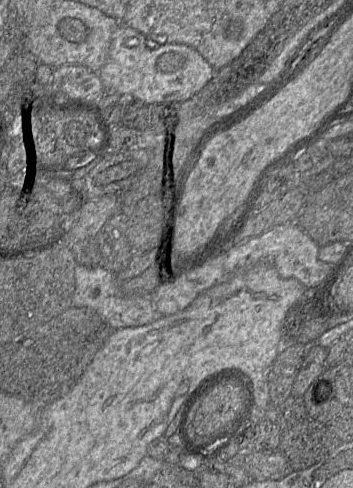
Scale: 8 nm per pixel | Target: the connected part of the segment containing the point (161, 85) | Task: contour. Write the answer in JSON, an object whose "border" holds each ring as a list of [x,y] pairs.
{"border":[[[122,23],[113,34],[107,60],[98,72],[105,90],[115,90],[124,100],[141,101],[147,106],[185,102],[198,93],[214,73],[214,68],[194,48],[180,43],[155,44]]]}

